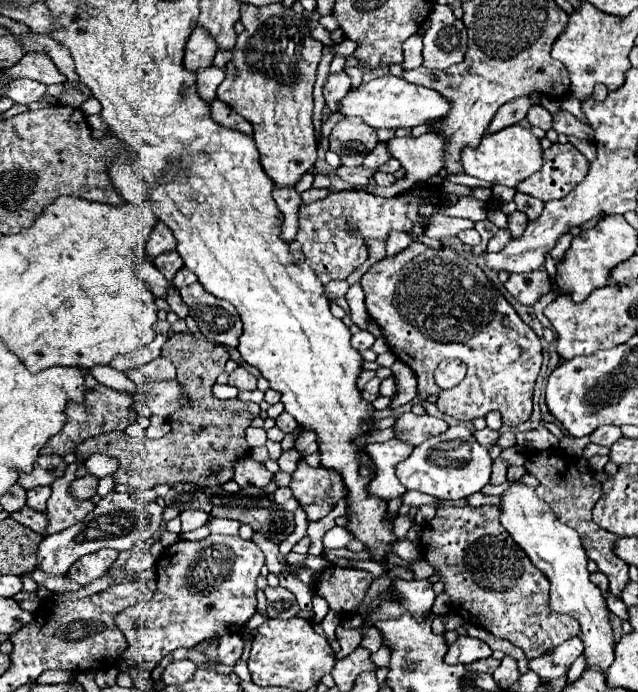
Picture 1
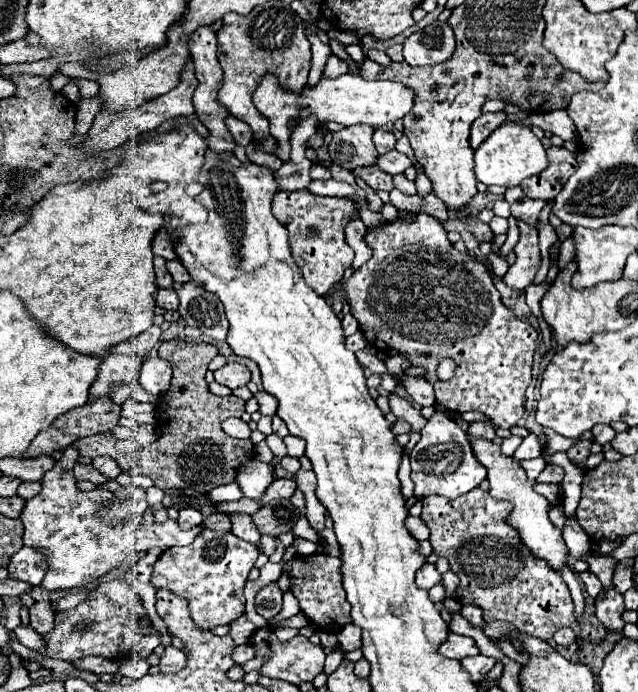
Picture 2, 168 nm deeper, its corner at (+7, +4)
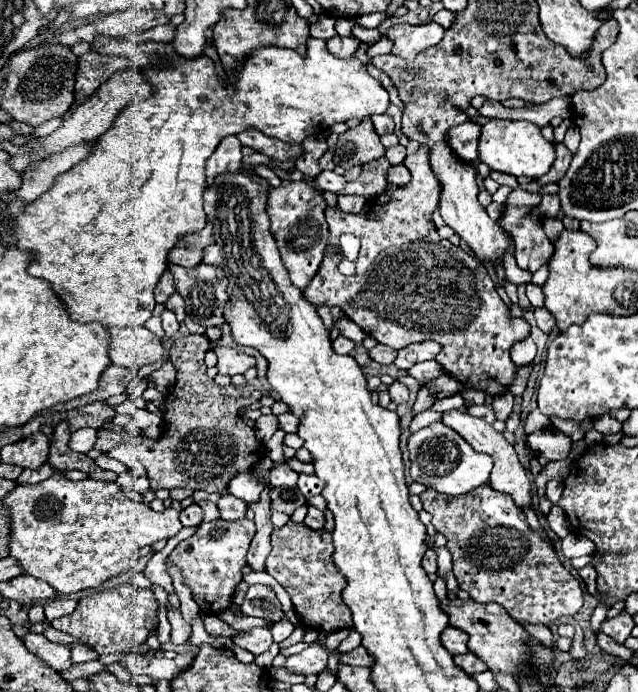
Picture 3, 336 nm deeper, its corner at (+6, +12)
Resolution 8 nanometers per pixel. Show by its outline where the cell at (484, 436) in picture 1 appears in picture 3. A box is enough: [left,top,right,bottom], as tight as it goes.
[468,404,496,424]

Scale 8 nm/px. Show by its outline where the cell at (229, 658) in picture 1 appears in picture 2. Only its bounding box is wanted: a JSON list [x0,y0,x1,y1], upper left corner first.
[231,644,253,664]

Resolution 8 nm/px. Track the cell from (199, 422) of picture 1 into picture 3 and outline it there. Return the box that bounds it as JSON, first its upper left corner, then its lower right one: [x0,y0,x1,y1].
[96,334,264,492]

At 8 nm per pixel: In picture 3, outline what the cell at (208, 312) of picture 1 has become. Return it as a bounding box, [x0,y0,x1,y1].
[168,264,228,326]

